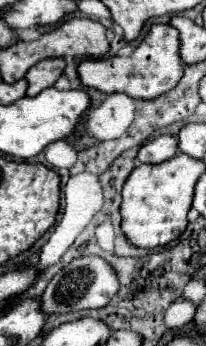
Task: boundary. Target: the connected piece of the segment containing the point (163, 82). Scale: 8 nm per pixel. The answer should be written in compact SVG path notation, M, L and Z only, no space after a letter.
M152 24L144 40L130 56L114 58L88 58L78 66L78 78L84 86L100 92L124 92L130 98L156 98L176 86L184 70L184 62L178 56L178 32L170 24Z

